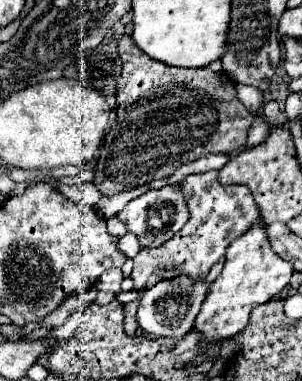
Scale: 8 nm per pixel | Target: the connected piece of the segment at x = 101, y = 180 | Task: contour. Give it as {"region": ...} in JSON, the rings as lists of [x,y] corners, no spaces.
{"region":[[[122,36],[118,40],[118,54],[122,58],[122,72],[116,80],[116,122],[112,124],[110,132],[104,136],[104,146],[102,146],[102,152],[100,152],[100,158],[96,162],[96,168],[94,168],[94,186],[104,194],[104,196],[114,196],[114,194],[120,194],[120,192],[126,192],[126,190],[134,190],[142,184],[148,184],[150,180],[154,178],[166,178],[170,174],[174,174],[182,164],[188,164],[188,162],[194,162],[198,160],[200,156],[204,154],[216,154],[216,152],[222,152],[222,154],[230,154],[232,150],[240,148],[244,142],[246,142],[246,134],[248,134],[248,128],[252,126],[252,120],[254,120],[254,114],[246,110],[246,106],[238,100],[236,96],[236,88],[232,84],[232,80],[222,74],[222,72],[212,72],[210,68],[174,68],[174,66],[168,66],[168,64],[162,64],[162,62],[156,62],[152,58],[148,58],[136,44],[130,36]]]}

